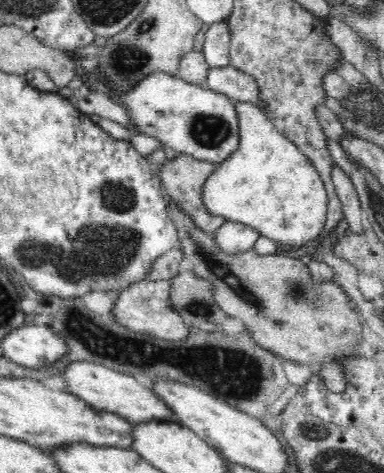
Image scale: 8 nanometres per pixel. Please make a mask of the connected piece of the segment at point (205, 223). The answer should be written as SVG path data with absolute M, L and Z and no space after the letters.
M171 151L169 157L153 169L153 175L156 175L157 181L160 183L162 194L167 203L173 203L180 211L181 215L185 215L199 231L212 232L218 231L224 225L224 219L220 216L208 215L203 205L201 205L200 191L201 183L213 171L212 163L208 161L200 161L199 158L192 157L187 153L173 153Z

